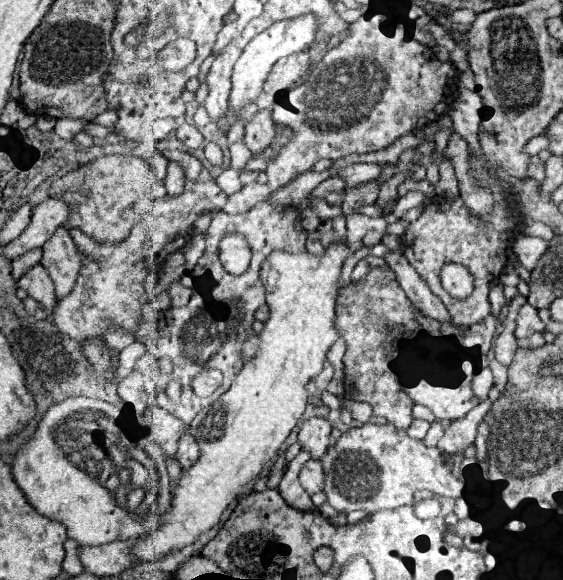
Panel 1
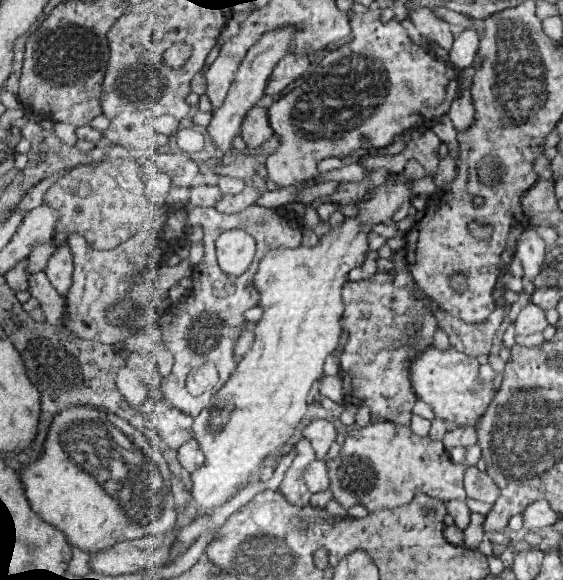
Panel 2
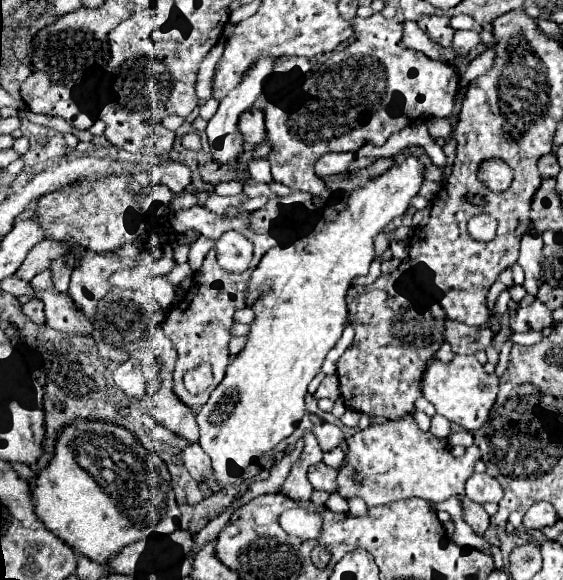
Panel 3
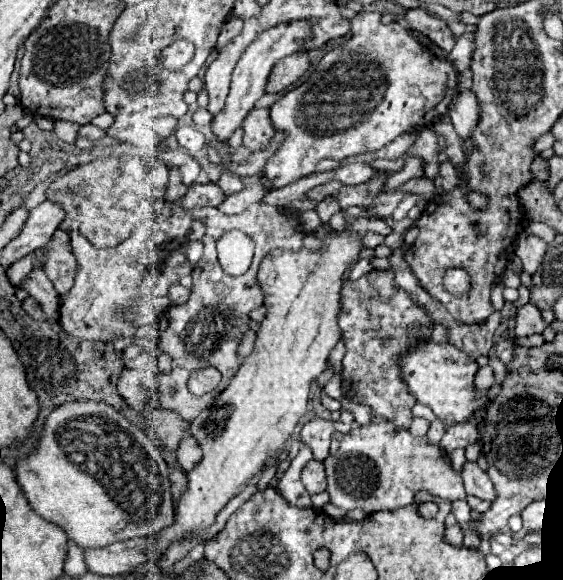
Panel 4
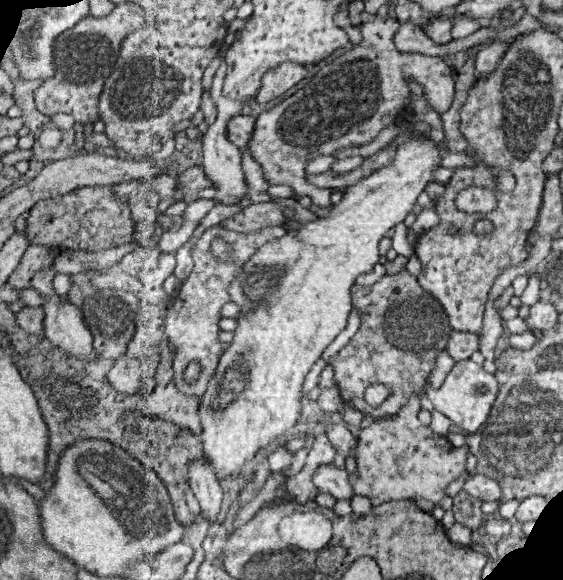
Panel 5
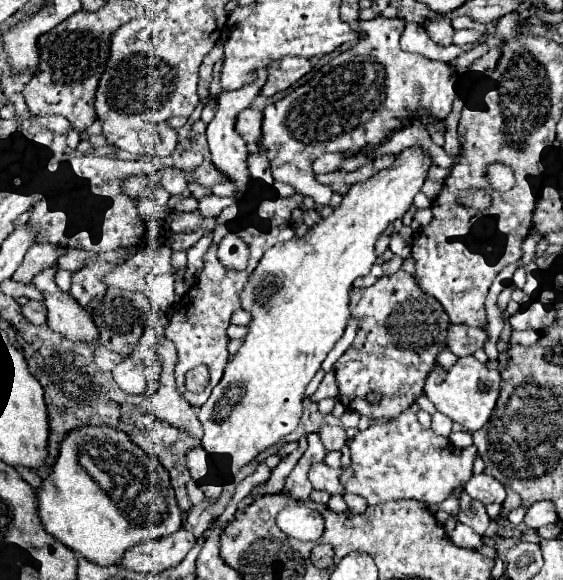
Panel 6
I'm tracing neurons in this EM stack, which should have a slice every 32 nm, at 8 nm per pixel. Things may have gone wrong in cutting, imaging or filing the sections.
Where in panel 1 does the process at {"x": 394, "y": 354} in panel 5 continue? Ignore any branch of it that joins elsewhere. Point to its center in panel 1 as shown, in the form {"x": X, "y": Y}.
{"x": 372, "y": 315}

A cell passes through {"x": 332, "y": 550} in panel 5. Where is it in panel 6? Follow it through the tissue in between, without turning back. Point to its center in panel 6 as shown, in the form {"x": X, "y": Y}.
{"x": 322, "y": 555}

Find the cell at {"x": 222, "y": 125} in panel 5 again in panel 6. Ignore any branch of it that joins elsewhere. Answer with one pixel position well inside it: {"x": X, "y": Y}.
{"x": 229, "y": 153}

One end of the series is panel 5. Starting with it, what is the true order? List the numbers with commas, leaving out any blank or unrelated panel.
5, 6, 3, 2, 4, 1

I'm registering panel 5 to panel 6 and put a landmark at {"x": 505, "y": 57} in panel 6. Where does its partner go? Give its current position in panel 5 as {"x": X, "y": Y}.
{"x": 505, "y": 50}

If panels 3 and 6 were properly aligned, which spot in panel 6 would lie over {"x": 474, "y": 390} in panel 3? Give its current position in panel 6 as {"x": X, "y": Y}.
{"x": 474, "y": 390}

